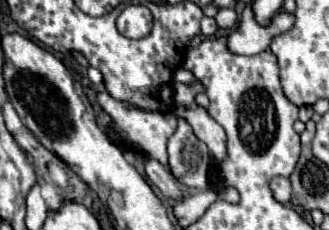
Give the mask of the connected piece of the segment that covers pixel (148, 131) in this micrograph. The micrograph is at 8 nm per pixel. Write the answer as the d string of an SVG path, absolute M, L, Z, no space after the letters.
M97 92L97 102L99 102L101 108L115 120L117 130L121 132L121 136L123 136L125 142L129 142L131 146L137 146L137 148L143 150L147 156L151 156L151 158L159 160L163 166L167 166L167 140L169 140L169 136L177 130L177 118L175 118L175 114L137 108L137 106L133 106L131 102L111 98L107 92Z

